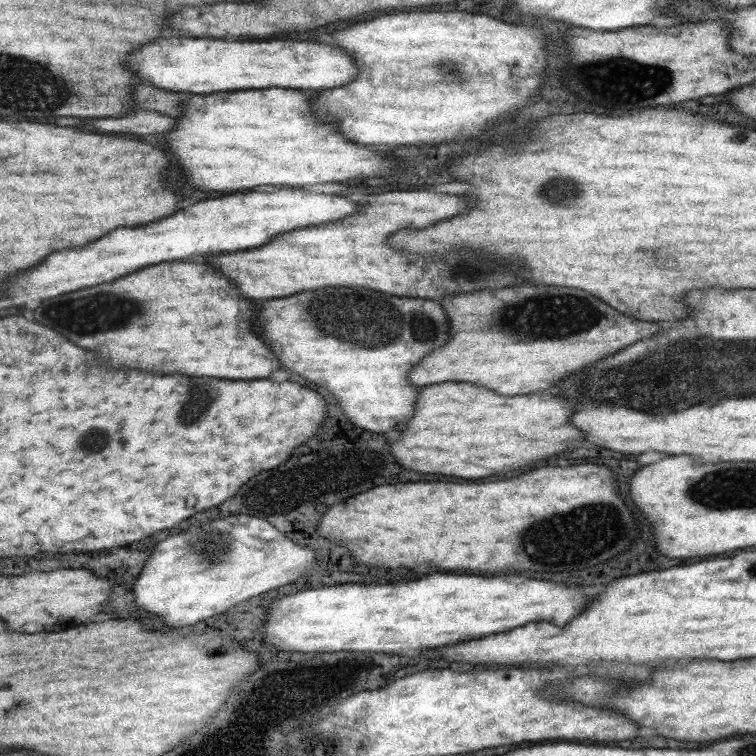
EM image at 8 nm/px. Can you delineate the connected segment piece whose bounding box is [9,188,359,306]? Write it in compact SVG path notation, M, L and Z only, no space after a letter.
M277 190L277 192L247 192L231 194L223 198L201 200L183 212L175 212L169 218L145 224L139 228L117 228L105 238L89 244L81 250L57 252L49 260L41 262L39 268L13 280L9 298L17 306L37 300L55 298L81 288L111 282L113 278L125 276L139 270L139 266L153 266L169 260L185 261L209 254L227 254L259 248L273 236L341 220L351 212L359 210L359 202L331 194L313 194L307 190Z

